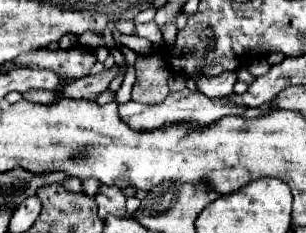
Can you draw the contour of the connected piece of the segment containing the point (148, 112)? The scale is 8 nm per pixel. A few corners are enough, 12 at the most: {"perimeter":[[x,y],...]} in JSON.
{"perimeter":[[200,91],[170,93],[156,105],[128,101],[120,115],[138,131],[242,115],[246,105]]}

